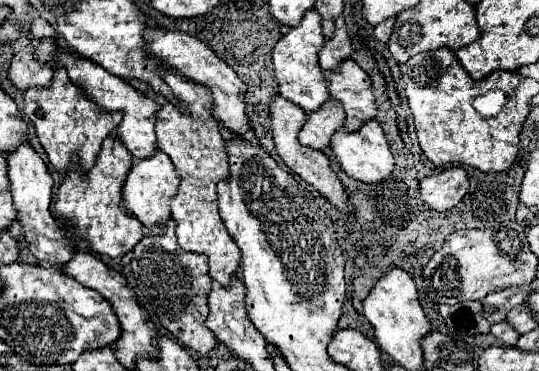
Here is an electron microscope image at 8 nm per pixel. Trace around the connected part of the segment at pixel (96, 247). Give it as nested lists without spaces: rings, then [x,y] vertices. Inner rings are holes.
[[[106,137],[96,159],[96,165],[88,175],[80,175],[78,169],[70,169],[64,183],[60,185],[54,209],[60,221],[72,225],[82,239],[86,239],[92,251],[106,257],[122,257],[134,249],[134,245],[144,237],[144,225],[136,215],[122,207],[122,185],[126,181],[128,167],[132,165],[132,155],[122,147],[116,137]]]

